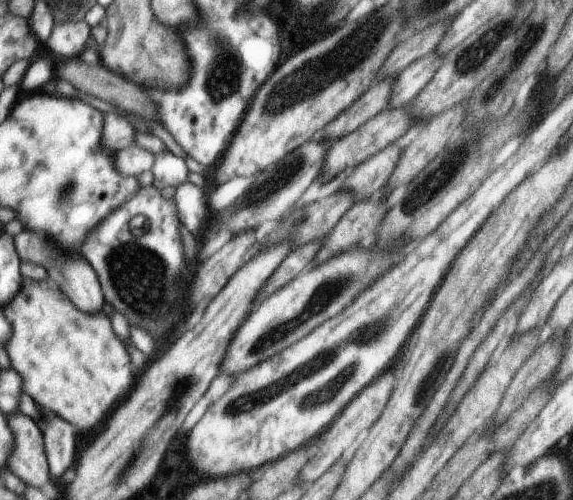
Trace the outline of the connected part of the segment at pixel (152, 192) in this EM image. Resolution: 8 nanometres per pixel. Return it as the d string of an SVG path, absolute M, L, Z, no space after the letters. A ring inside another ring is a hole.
M155 184L147 185L89 234L81 252L99 272L106 300L123 312L131 326L147 328L154 342L175 334L187 314L185 295L191 274L185 268L179 211L175 198L165 198ZM139 214L146 216L153 228L141 237L131 232L131 222Z

